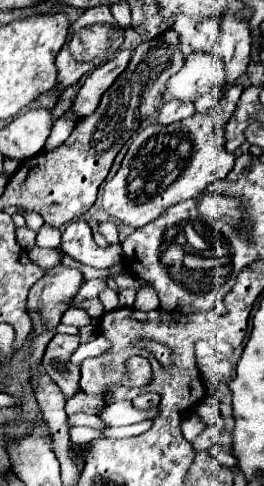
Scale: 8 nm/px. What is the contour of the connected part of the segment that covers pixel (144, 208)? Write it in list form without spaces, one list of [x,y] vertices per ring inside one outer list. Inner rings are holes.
[[[241,85],[230,87],[216,109],[208,115],[192,115],[166,127],[150,123],[144,131],[140,131],[118,173],[104,185],[104,211],[118,223],[138,229],[158,219],[176,203],[184,199],[198,199],[210,183],[226,177],[234,167],[234,155],[222,149],[220,125],[230,119],[243,90]]]

